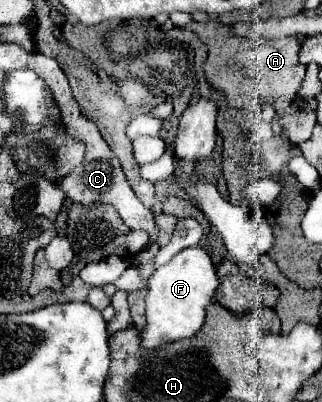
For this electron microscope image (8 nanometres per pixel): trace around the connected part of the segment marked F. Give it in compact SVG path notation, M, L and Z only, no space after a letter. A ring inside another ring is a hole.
M202 246L184 248L168 264L154 270L154 274L148 280L146 326L142 332L142 344L146 348L156 348L164 342L194 336L204 322L206 304L212 302L218 284L220 278L216 266Z

